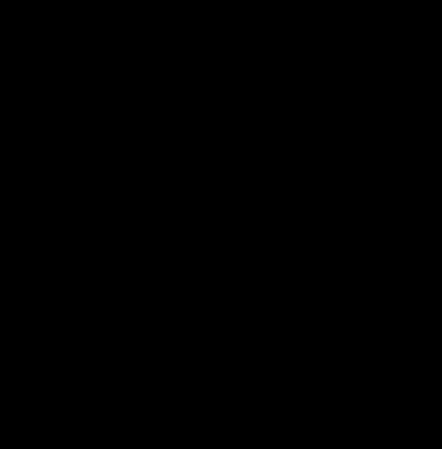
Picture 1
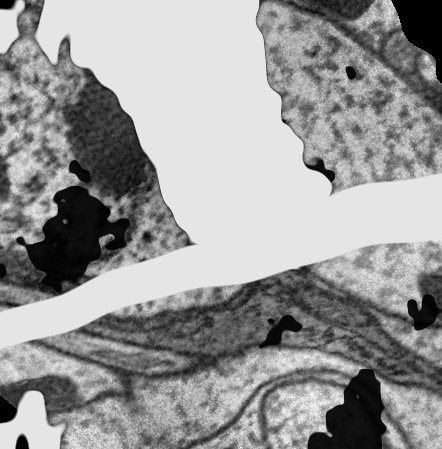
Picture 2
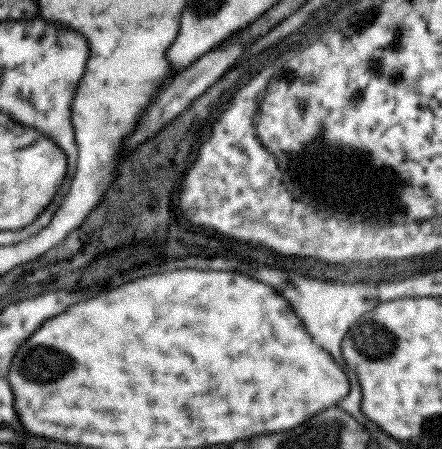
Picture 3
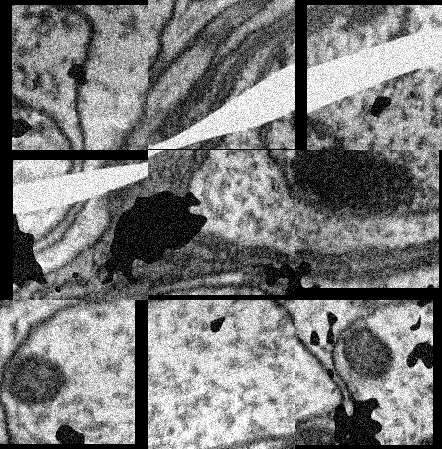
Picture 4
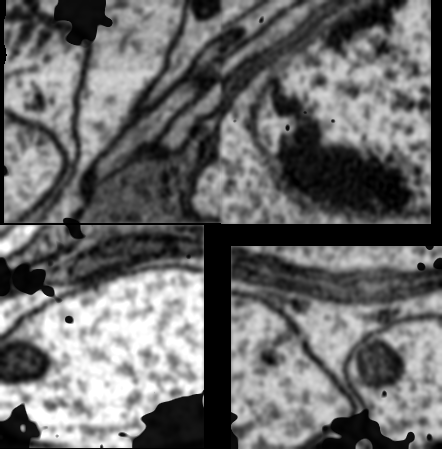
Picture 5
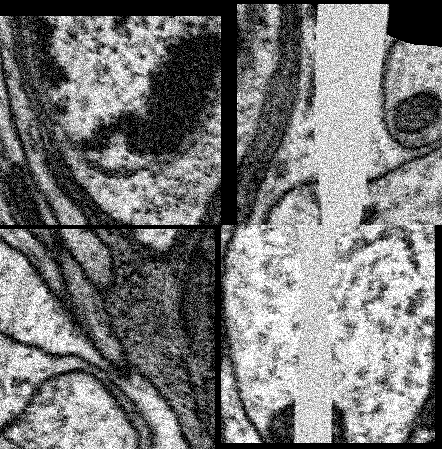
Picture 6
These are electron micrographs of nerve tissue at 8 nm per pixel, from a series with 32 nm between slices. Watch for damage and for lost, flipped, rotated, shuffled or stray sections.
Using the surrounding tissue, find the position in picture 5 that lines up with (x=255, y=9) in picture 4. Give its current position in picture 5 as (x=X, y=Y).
(x=251, y=32)

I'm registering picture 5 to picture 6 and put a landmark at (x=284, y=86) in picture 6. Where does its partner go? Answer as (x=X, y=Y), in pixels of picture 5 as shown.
(x=382, y=282)

